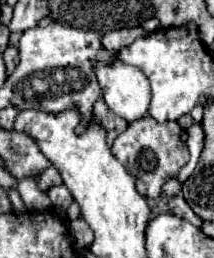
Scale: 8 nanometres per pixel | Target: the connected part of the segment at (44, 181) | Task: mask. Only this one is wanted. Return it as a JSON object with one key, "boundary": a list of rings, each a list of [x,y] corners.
{"boundary":[[[49,166],[45,172],[41,172],[39,174],[39,178],[37,178],[37,184],[39,184],[39,188],[41,190],[47,190],[49,186],[57,186],[57,184],[61,184],[63,180],[61,180],[61,176],[59,176],[59,172],[53,168],[53,166]]]}

